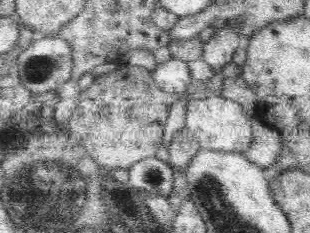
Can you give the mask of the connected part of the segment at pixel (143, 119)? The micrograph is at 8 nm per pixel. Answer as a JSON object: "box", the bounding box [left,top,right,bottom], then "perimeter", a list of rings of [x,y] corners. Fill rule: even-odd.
{"box":[66,65,181,171],"perimeter":[[[123,65],[96,77],[86,90],[79,92],[79,103],[66,123],[69,123],[69,133],[75,133],[81,139],[80,144],[99,166],[109,171],[117,168],[129,170],[135,163],[154,157],[159,147],[164,145],[163,129],[169,115],[169,107],[181,99],[181,96],[164,92],[155,83],[152,73],[142,66]]]}

